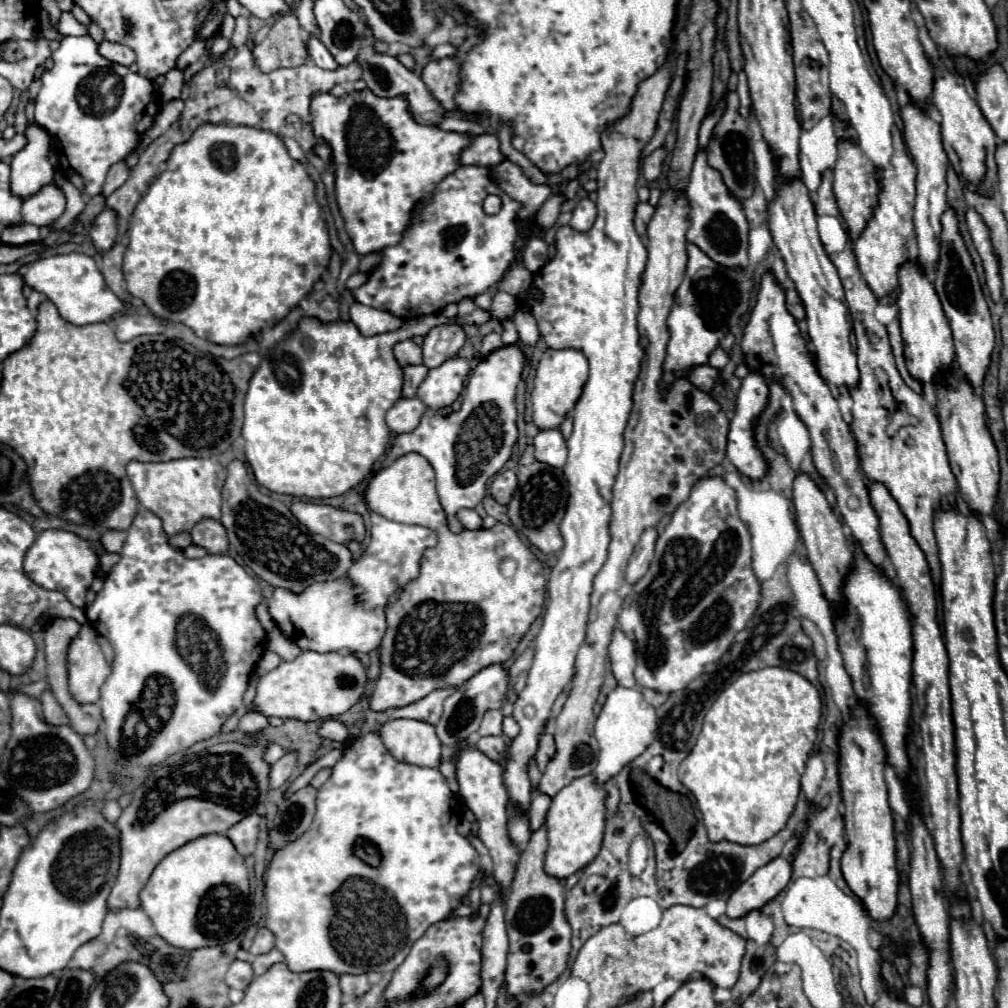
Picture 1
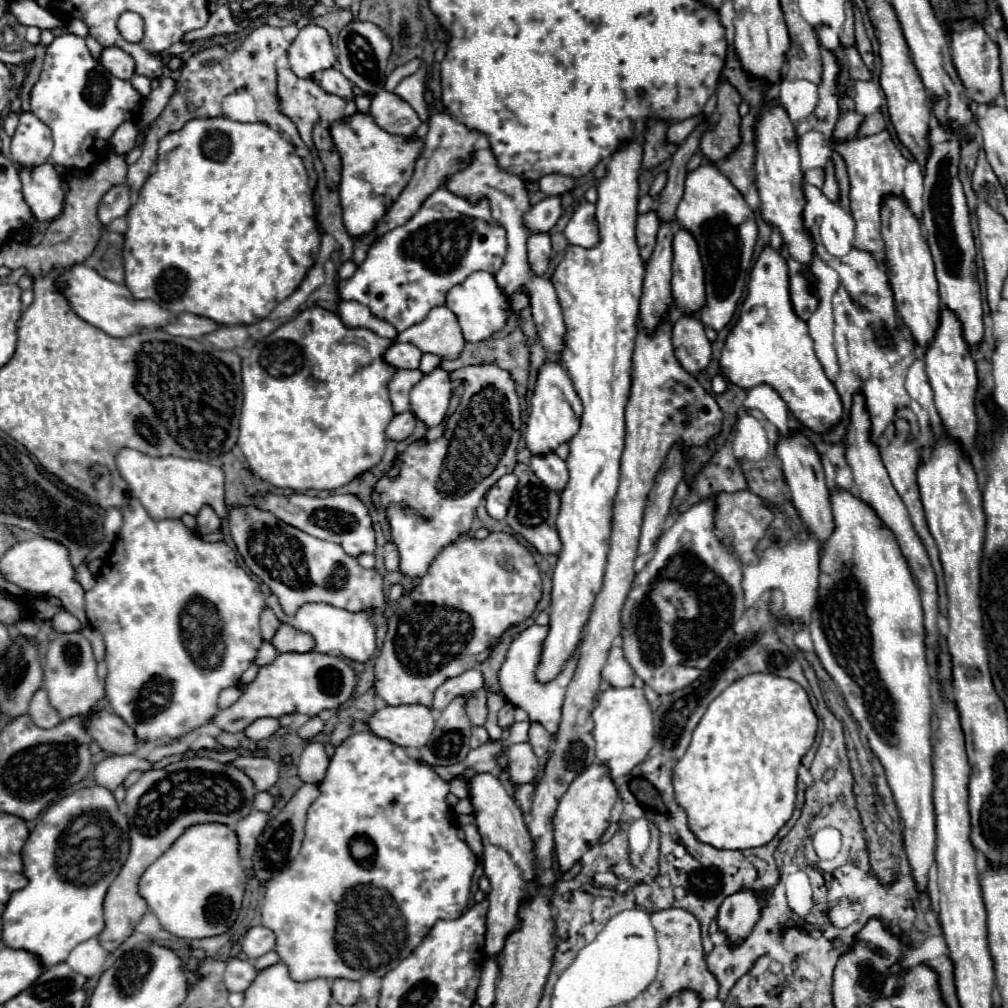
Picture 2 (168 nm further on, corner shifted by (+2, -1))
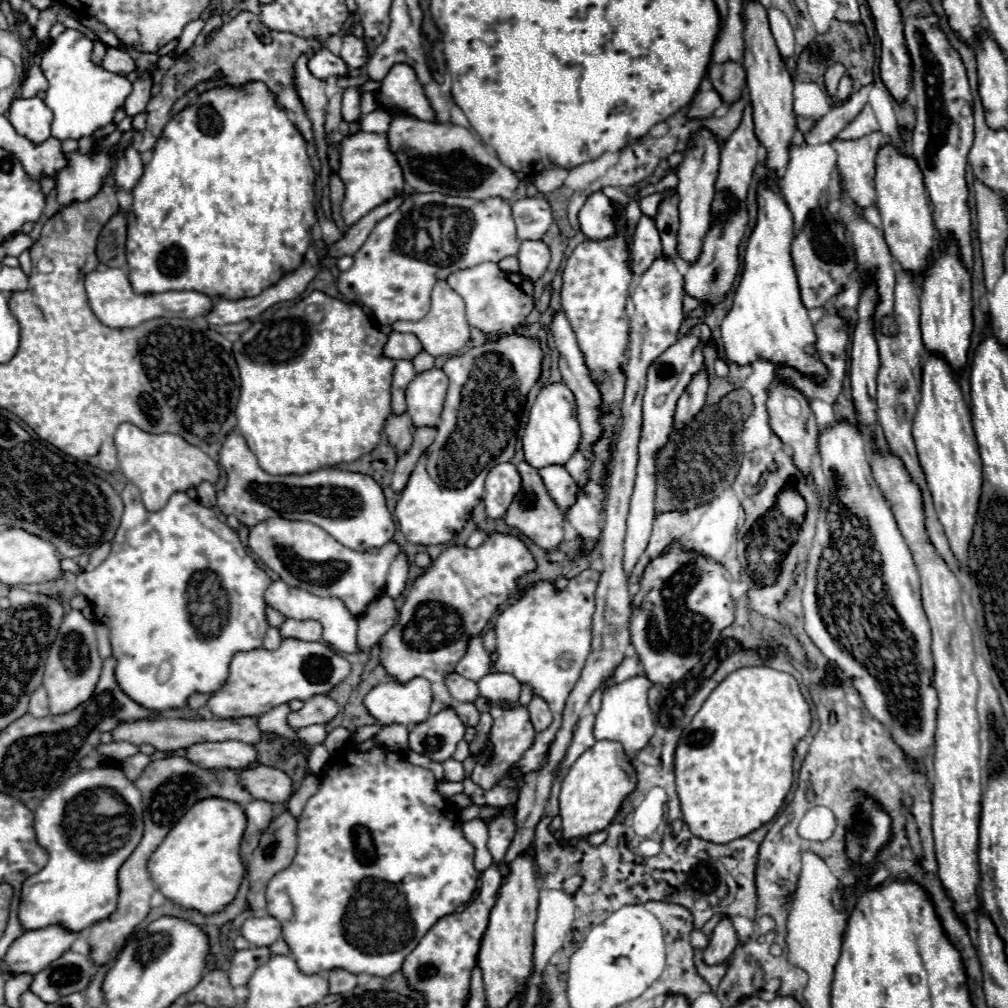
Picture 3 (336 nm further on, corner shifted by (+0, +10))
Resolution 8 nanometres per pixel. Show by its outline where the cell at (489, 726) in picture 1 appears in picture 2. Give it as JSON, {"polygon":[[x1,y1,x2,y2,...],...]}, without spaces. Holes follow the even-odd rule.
{"polygon":[[480,690,476,696,468,698,466,710,468,710,472,726,484,726,484,722,488,718,488,706,486,706,486,694,484,694,484,690]]}

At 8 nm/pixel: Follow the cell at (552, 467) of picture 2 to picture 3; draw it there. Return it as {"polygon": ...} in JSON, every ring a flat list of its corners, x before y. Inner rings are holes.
{"polygon":[[550,465,540,469,540,477,550,493,550,497,560,505,560,511,566,511,572,507,572,501,576,501,578,485,574,479,568,475,568,471,560,465]]}

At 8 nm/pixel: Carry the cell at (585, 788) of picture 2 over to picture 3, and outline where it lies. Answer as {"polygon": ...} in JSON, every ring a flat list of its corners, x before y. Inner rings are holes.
{"polygon":[[596,741,570,767,560,789,560,817,564,839,578,839,606,829,618,813,622,801,636,787,636,771,620,743]]}

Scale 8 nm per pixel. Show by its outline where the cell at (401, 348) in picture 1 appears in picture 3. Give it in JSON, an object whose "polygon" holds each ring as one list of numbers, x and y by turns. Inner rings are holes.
{"polygon":[[390,333,388,343,384,347,384,355,400,361,400,359,414,359,416,353,422,351,422,345,416,335,410,333]]}

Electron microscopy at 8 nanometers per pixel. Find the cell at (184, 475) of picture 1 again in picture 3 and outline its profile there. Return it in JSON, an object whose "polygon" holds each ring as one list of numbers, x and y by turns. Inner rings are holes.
{"polygon":[[122,423,116,431,116,449,118,449,118,463,120,471,128,481,132,481,140,493,142,503,148,511,162,509,168,497,176,491,188,491,190,487,198,487,202,481,216,483,218,479,218,465,198,447,186,443,180,435,172,433,144,433,140,427,132,423]]}

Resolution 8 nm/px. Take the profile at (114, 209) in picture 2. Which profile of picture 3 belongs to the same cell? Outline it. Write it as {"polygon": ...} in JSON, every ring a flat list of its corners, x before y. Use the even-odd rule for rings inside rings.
{"polygon":[[128,145,118,155,116,169,114,169,114,183,116,183,116,187,120,187,124,191,130,191,138,183,140,175,142,175,142,159,140,159,140,153,132,145]]}

